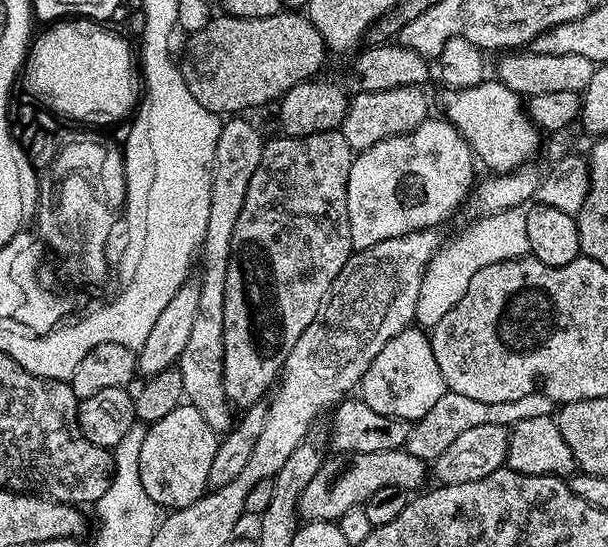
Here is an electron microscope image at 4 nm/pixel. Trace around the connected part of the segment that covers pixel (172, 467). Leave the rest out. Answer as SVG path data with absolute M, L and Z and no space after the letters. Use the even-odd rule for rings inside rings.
M188 402L176 406L165 418L160 418L146 429L144 446L140 446L140 483L159 509L173 510L192 506L208 491L212 458L216 458L219 433L204 422L200 410Z

